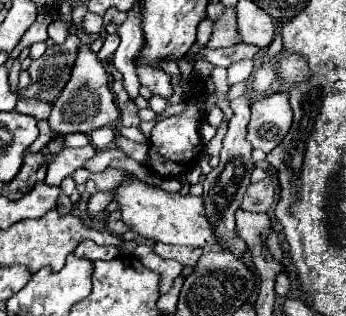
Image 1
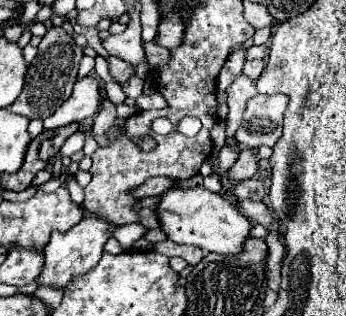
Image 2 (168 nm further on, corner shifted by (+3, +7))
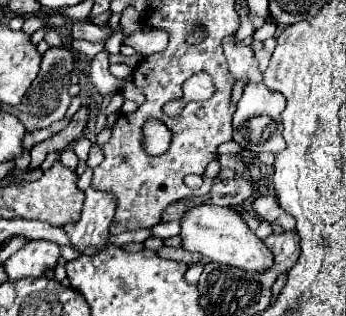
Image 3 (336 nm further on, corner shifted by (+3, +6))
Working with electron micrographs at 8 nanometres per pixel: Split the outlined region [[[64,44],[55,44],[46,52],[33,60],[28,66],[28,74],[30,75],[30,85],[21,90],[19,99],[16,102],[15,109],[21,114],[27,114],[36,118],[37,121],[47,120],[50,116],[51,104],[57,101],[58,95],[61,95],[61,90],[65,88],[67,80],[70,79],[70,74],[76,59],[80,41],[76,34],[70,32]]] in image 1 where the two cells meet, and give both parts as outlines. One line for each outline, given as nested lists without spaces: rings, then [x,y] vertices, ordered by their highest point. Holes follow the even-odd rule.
[[[70,32],[64,44],[55,44],[46,52],[33,60],[28,66],[30,85],[21,90],[21,97],[36,97],[49,103],[57,101],[61,90],[65,88],[67,80],[76,59],[80,41],[76,34]]]
[[[18,97],[15,109],[21,114],[27,114],[36,118],[37,121],[47,120],[50,116],[51,105],[36,97]]]

